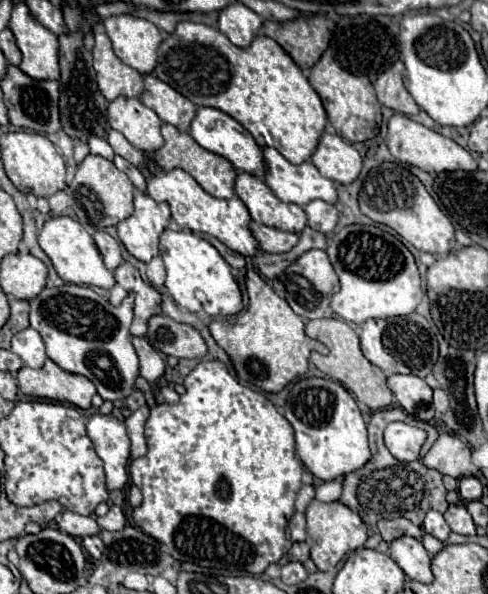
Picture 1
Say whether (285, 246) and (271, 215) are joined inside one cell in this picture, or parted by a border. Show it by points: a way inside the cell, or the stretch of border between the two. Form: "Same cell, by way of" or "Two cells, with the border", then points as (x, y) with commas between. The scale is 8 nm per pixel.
Two cells, with the border (252, 221), (257, 222), (257, 224), (265, 224), (265, 226), (272, 226), (273, 228), (284, 230), (285, 232), (294, 232), (295, 234), (300, 235)

